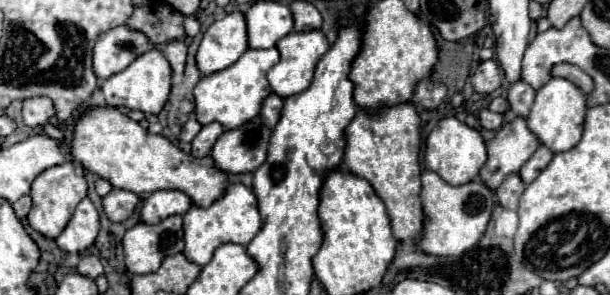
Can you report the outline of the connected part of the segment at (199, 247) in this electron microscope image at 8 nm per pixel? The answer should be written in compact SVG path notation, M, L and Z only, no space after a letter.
M232 183L230 187L226 187L224 195L216 199L210 207L192 205L188 209L188 213L184 215L184 243L186 243L184 255L198 265L206 265L212 259L214 249L218 245L222 243L248 245L254 239L254 235L260 231L260 227L262 227L262 219L258 213L256 195L242 183Z

